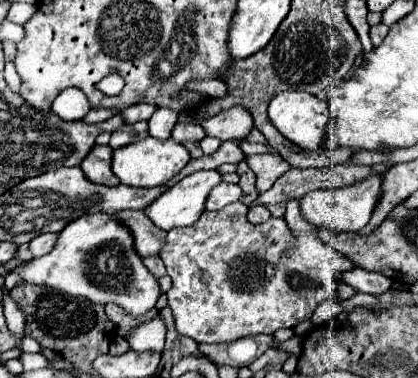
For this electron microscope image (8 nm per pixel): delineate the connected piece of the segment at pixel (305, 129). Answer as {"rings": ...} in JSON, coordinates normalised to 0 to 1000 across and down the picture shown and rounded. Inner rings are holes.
{"rings":[[[675,241],[641,272],[641,310],[651,331],[699,378],[718,389],[737,389],[746,399],[770,399],[770,378],[780,368],[780,336],[789,325],[789,294],[775,267],[727,241]]]}

